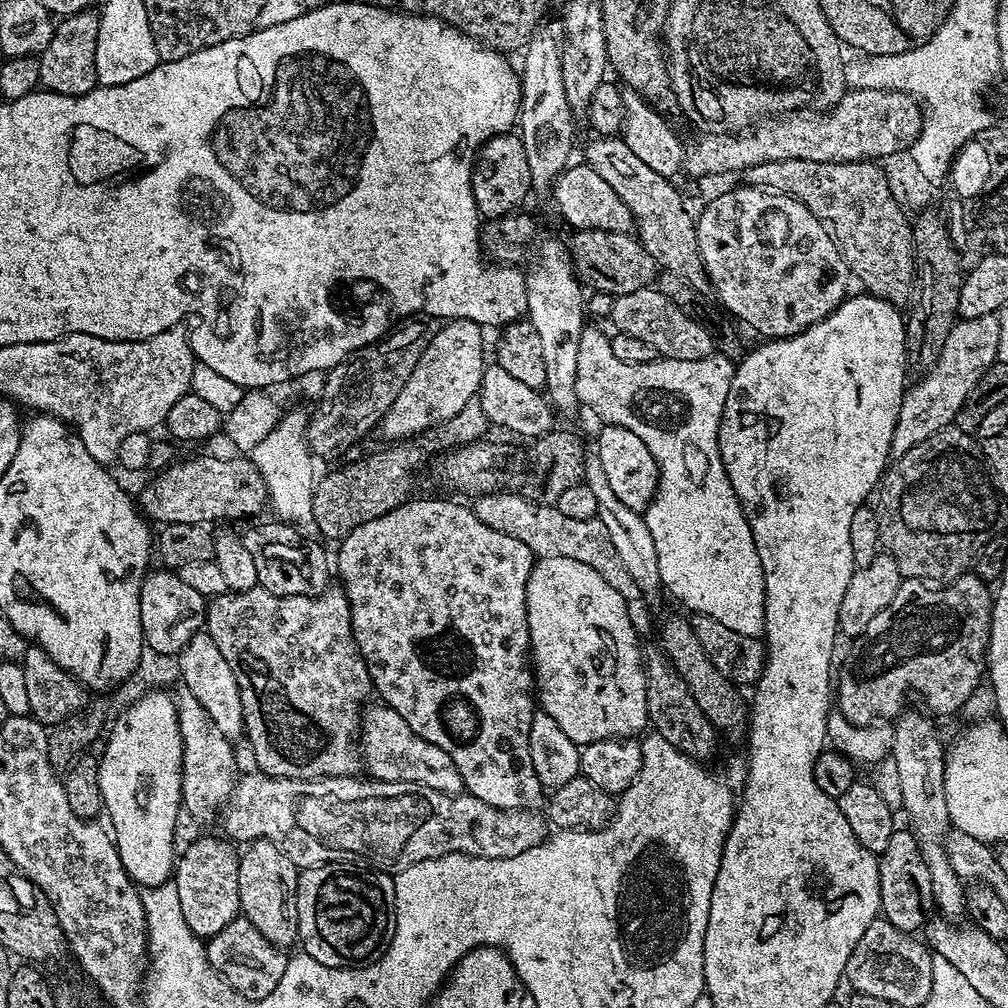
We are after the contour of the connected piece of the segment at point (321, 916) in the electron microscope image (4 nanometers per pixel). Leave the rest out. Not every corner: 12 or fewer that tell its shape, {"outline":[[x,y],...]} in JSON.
{"outline":[[340,864],[300,872],[299,943],[331,968],[377,960],[394,879]]}

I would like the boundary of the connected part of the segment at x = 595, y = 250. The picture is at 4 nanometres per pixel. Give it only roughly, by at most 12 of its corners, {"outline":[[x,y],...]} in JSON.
{"outline":[[571,235],[572,267],[608,298],[655,281],[658,265],[635,235]]}

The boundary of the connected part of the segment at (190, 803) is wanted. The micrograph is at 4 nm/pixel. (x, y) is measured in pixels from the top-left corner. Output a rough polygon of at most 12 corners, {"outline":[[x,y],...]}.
{"outline":[[194,694],[176,713],[183,811],[217,823],[236,789],[236,749]]}

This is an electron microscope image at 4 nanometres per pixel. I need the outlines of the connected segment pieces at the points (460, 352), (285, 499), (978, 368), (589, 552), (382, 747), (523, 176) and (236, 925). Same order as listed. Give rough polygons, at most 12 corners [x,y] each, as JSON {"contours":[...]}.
{"contours":[[[449,320],[378,432],[404,442],[477,399],[484,332]],[[285,411],[250,453],[277,521],[312,524],[309,413]],[[1000,317],[961,319],[909,387],[892,456],[955,421],[997,363]],[[485,492],[480,522],[533,557],[594,566],[629,602],[640,587],[597,518],[516,492]],[[380,702],[362,712],[374,780],[465,791],[450,754]],[[519,135],[492,136],[472,165],[485,221],[511,216],[532,192]],[[243,914],[211,936],[208,961],[251,1000],[289,962]]]}

